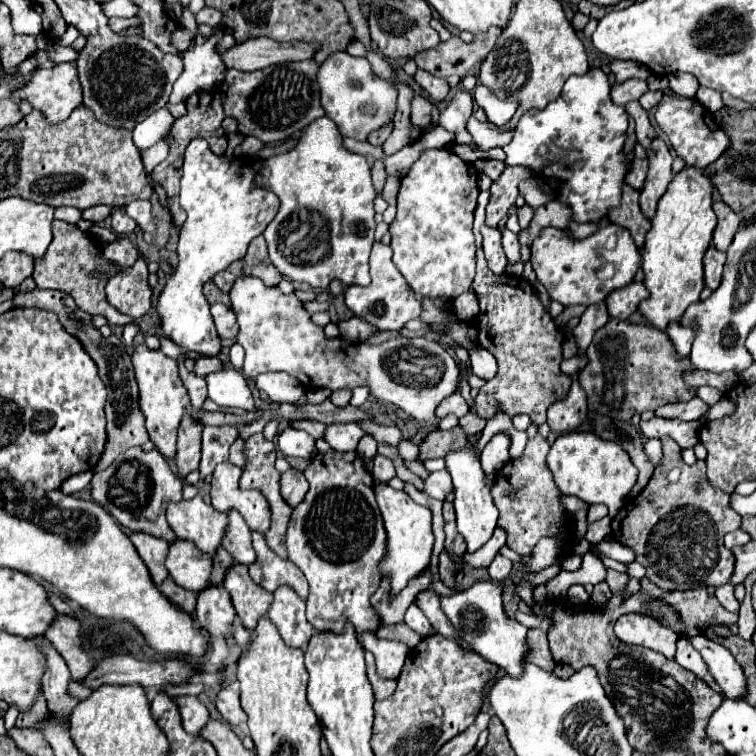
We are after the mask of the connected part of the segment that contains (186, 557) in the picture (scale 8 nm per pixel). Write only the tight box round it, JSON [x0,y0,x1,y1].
[166,540,212,592]

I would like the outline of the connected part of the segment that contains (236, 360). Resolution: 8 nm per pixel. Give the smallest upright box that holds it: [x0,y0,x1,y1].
[230,344,244,370]

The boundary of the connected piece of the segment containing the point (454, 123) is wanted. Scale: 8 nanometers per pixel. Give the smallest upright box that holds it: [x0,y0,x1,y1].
[438,90,474,144]

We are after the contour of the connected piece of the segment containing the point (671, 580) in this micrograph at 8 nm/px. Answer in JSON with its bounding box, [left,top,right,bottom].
[612,438,740,590]

